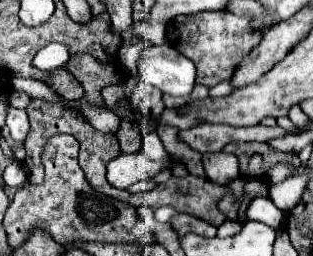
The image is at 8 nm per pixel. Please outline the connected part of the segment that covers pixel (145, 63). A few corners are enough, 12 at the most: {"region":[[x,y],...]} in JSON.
{"region":[[169,43],[147,45],[139,79],[185,97],[195,65]]}

